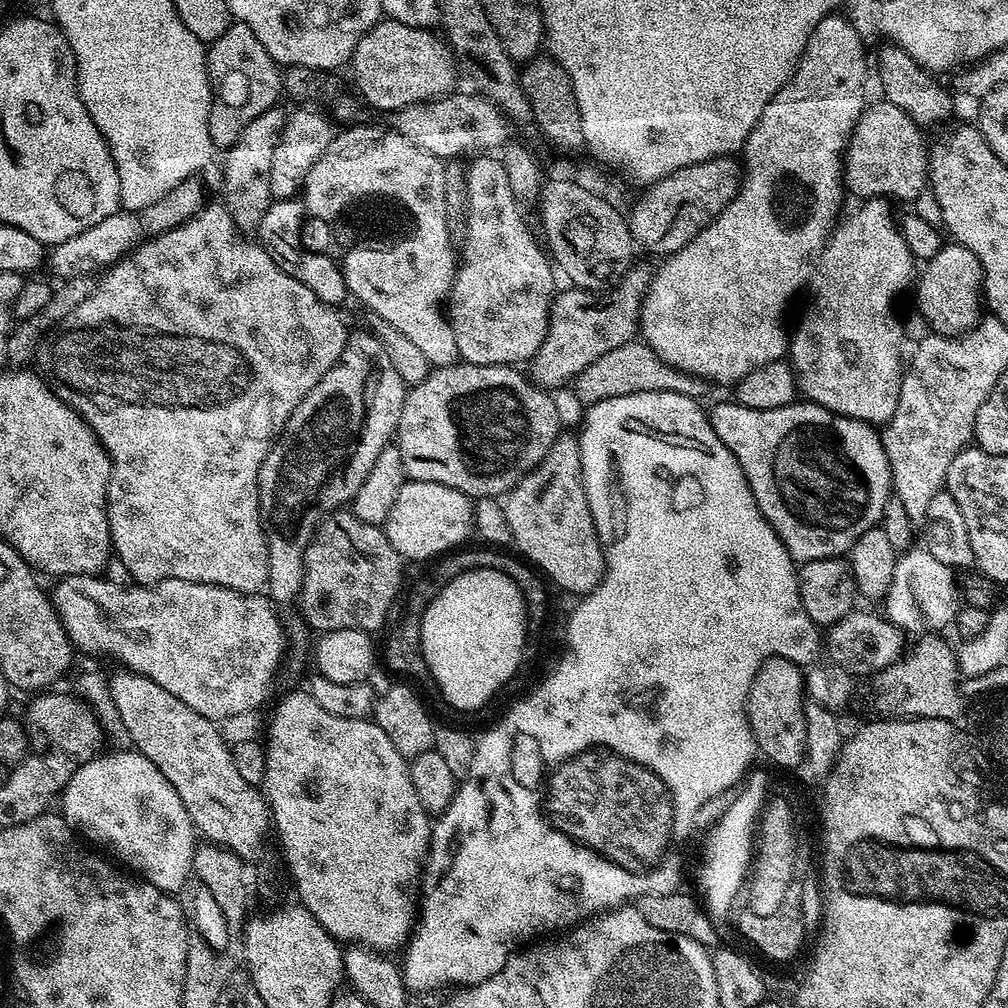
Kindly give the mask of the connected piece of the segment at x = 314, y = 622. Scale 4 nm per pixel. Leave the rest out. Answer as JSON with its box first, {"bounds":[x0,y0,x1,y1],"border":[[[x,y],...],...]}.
{"bounds":[298,510,405,634],"border":[[[341,510],[320,521],[312,541],[304,552],[304,577],[300,587],[298,605],[303,623],[309,629],[323,634],[334,630],[358,630],[369,634],[376,631],[388,620],[388,611],[400,592],[400,579],[404,576],[405,561],[390,546],[383,527],[362,522],[350,510]]]}

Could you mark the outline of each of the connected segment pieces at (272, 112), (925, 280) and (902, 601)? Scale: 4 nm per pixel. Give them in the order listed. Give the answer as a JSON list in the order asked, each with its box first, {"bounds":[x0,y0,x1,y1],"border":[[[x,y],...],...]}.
[{"bounds":[222,106,286,234],"border":[[[277,106],[266,110],[266,114],[258,114],[258,118],[254,118],[254,122],[242,130],[242,138],[238,138],[238,142],[234,142],[234,146],[223,153],[222,203],[234,218],[237,228],[244,234],[252,234],[259,229],[262,218],[266,218],[266,210],[274,199],[270,190],[270,161],[274,159],[274,146],[278,146],[278,138],[284,129],[286,112],[282,108]]]},{"bounds":[914,242,984,336],"border":[[[948,242],[941,246],[938,254],[934,254],[934,258],[930,258],[923,265],[922,271],[919,273],[918,279],[914,284],[914,292],[916,288],[916,304],[920,307],[920,312],[924,315],[925,322],[932,327],[929,329],[933,333],[941,336],[960,336],[964,332],[970,331],[982,319],[983,286],[984,271],[980,265],[980,259],[970,250],[966,250],[966,246],[955,242]]]},{"bounds":[882,546,962,634],"border":[[[923,546],[913,547],[899,557],[894,578],[882,601],[883,615],[905,634],[936,634],[953,623],[962,607],[957,573],[946,562],[938,562]]]}]

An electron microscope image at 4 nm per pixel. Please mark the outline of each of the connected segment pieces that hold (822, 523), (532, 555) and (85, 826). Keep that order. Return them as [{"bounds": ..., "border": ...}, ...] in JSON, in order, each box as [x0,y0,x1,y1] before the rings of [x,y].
[{"bounds":[708,402,893,562],"border":[[[735,402],[716,404],[708,412],[714,434],[738,458],[742,474],[786,550],[797,562],[844,556],[866,530],[879,525],[886,502],[893,495],[892,471],[881,433],[873,425],[846,418],[811,402],[793,402],[778,410],[750,410]]]},{"bounds":[503,434,604,598],"border":[[[562,434],[557,438],[538,467],[533,472],[527,472],[512,487],[511,492],[507,493],[503,505],[506,510],[506,522],[510,522],[512,544],[527,563],[539,569],[549,581],[552,579],[558,587],[565,588],[568,592],[577,592],[577,597],[580,598],[599,586],[600,579],[604,577],[604,547],[600,545],[594,518],[584,496],[580,441],[575,435]]]},{"bounds":[62,751,198,894],"border":[[[129,751],[98,754],[90,762],[83,764],[64,787],[62,815],[85,841],[97,840],[98,843],[113,848],[129,864],[127,867],[149,884],[169,894],[179,893],[192,874],[198,832],[193,827],[191,816],[187,813],[178,790],[166,780],[161,770],[140,751]]]}]

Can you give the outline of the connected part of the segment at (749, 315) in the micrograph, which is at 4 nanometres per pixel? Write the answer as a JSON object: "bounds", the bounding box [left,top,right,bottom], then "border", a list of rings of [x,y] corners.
{"bounds":[639,14,870,385],"border":[[[831,14],[822,18],[818,26],[810,34],[810,38],[804,47],[804,53],[800,55],[800,62],[782,87],[770,98],[766,110],[762,110],[762,118],[750,130],[742,149],[742,179],[739,188],[732,201],[703,228],[682,250],[673,252],[663,261],[660,269],[652,272],[652,281],[648,287],[646,298],[640,307],[639,335],[643,343],[649,344],[670,366],[674,366],[683,372],[689,372],[692,376],[701,376],[706,382],[712,380],[716,384],[736,385],[739,380],[750,370],[758,370],[758,366],[766,366],[766,362],[774,362],[781,359],[790,348],[790,332],[784,329],[784,311],[788,308],[788,299],[796,291],[803,289],[812,278],[812,271],[816,269],[816,261],[820,259],[822,250],[828,245],[828,237],[832,235],[841,215],[840,203],[846,197],[846,185],[844,179],[844,151],[848,148],[848,140],[852,137],[854,126],[858,118],[864,113],[866,99],[864,100],[864,83],[868,80],[868,68],[870,72],[870,60],[864,57],[866,41],[858,34],[858,30],[852,25],[851,20],[844,14]]]}

